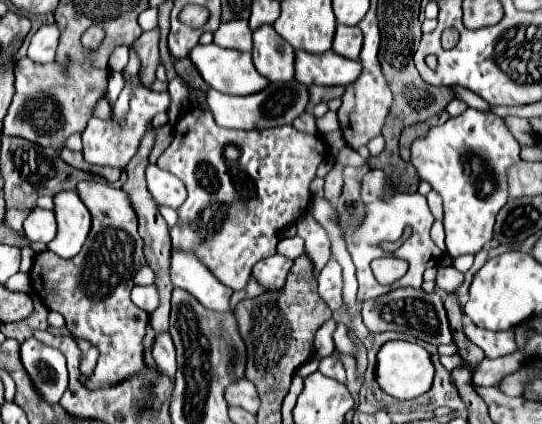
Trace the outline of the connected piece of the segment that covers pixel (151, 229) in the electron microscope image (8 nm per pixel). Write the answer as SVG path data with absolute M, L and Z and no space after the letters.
M154 129L148 131L148 135L144 137L144 143L140 145L140 151L134 155L132 163L128 163L128 167L126 167L128 179L126 179L126 183L122 185L122 189L128 193L128 197L130 197L130 201L132 201L132 207L134 207L134 211L136 211L136 215L138 215L138 231L140 231L140 237L144 239L144 255L146 255L146 259L148 259L148 265L150 265L150 267L154 269L154 273L156 273L156 283L154 283L154 285L156 285L158 291L160 291L160 307L158 307L154 313L150 313L150 323L152 323L154 331L160 333L160 331L168 329L170 297L172 297L174 285L172 285L172 281L170 281L170 257L172 257L172 249L170 249L170 239L168 239L168 225L166 225L166 221L160 217L158 205L156 205L156 201L152 199L152 195L148 195L146 183L144 183L144 169L146 169L146 165L148 165L148 155L150 155L152 145L154 145Z

